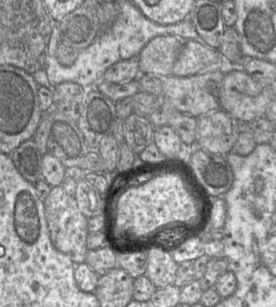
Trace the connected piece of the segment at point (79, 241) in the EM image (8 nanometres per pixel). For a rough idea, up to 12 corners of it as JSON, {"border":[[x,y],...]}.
{"border":[[51,187],[43,202],[50,239],[73,263],[88,252],[88,219],[74,196]]}

